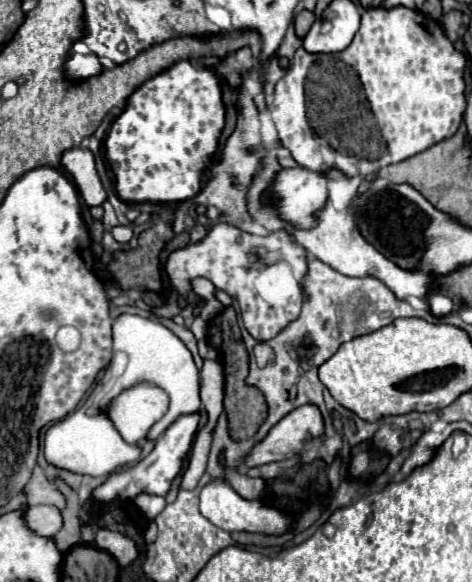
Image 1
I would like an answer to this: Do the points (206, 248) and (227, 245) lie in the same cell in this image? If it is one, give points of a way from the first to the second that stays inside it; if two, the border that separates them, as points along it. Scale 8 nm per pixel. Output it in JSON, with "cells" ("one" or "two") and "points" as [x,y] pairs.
{"cells":"one","points":[[216,248]]}

